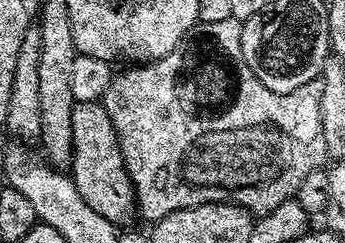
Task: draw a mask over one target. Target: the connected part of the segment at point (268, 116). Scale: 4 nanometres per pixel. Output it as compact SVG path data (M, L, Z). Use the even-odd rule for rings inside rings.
M233 17L228 20L220 20L216 24L198 22L192 33L185 40L179 42L172 52L168 52L162 58L156 58L153 62L145 64L134 64L123 74L115 73L110 79L108 88L101 98L102 106L108 112L108 116L114 125L114 131L118 133L118 143L122 149L122 155L126 161L126 171L130 174L130 180L134 184L136 195L136 210L139 215L147 218L150 224L159 222L164 216L168 216L177 210L184 208L196 208L200 204L209 202L233 202L236 206L243 206L249 210L251 215L261 216L270 214L284 200L295 197L304 184L304 176L319 169L322 161L327 161L326 145L322 143L322 125L320 124L320 92L322 91L321 81L315 80L308 84L300 84L287 94L272 92L260 84L260 80L248 68L242 51L242 22Z

